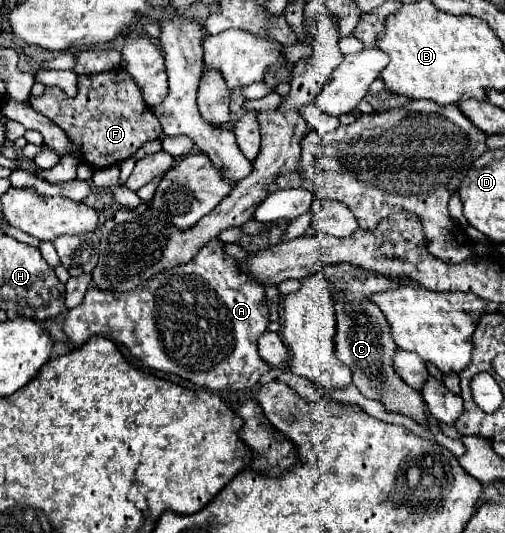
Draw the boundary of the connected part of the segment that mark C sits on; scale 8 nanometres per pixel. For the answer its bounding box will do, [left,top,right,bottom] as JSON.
[320,265,428,429]

